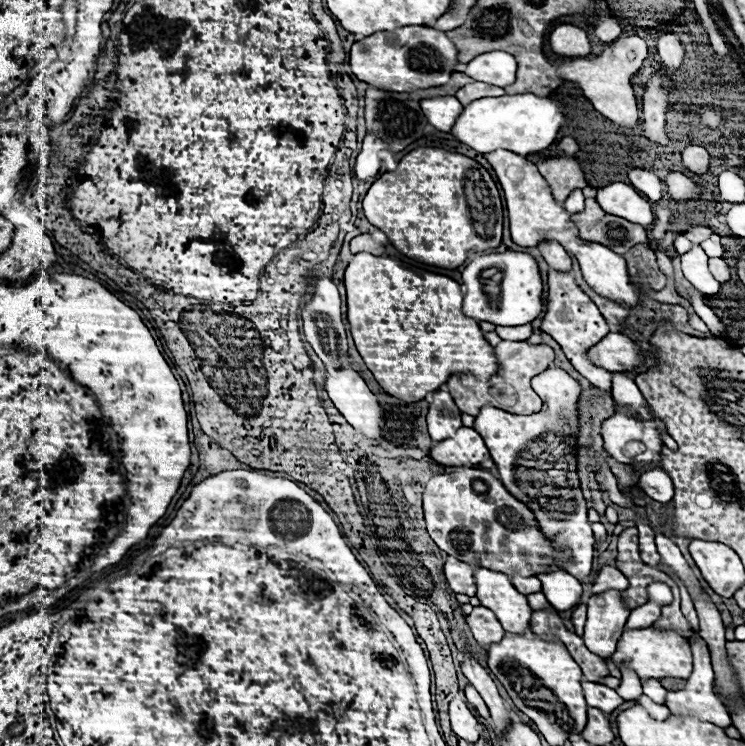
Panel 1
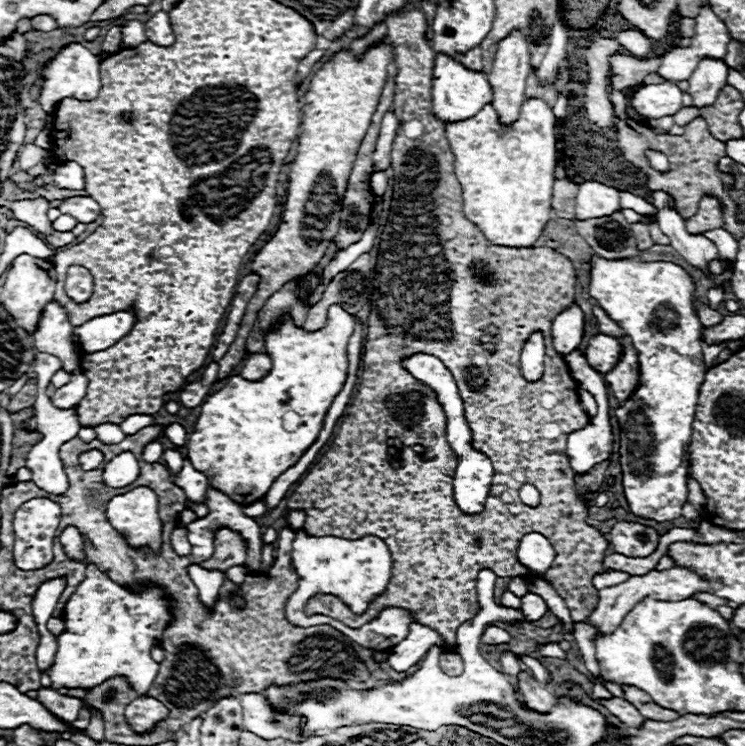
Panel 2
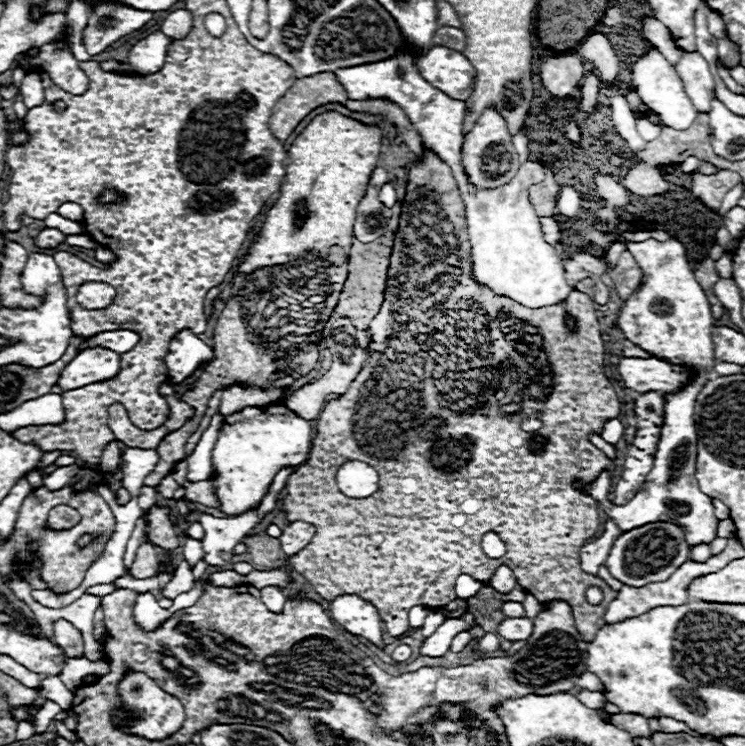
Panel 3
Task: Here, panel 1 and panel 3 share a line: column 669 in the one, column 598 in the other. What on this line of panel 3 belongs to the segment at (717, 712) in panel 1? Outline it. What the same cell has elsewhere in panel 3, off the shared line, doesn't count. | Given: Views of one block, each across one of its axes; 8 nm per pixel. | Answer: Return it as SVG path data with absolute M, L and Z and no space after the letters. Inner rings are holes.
M576 694L576 698L586 704L588 708L602 708L604 710L604 696L602 694Z

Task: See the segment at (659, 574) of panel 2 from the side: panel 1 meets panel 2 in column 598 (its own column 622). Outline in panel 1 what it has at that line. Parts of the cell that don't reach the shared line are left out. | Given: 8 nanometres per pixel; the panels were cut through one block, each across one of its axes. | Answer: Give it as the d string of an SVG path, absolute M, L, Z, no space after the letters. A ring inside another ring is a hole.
M606 590L590 596L588 618L584 628L584 642L592 652L602 658L610 658L616 652L616 642L620 640L630 608L624 602L622 590Z

